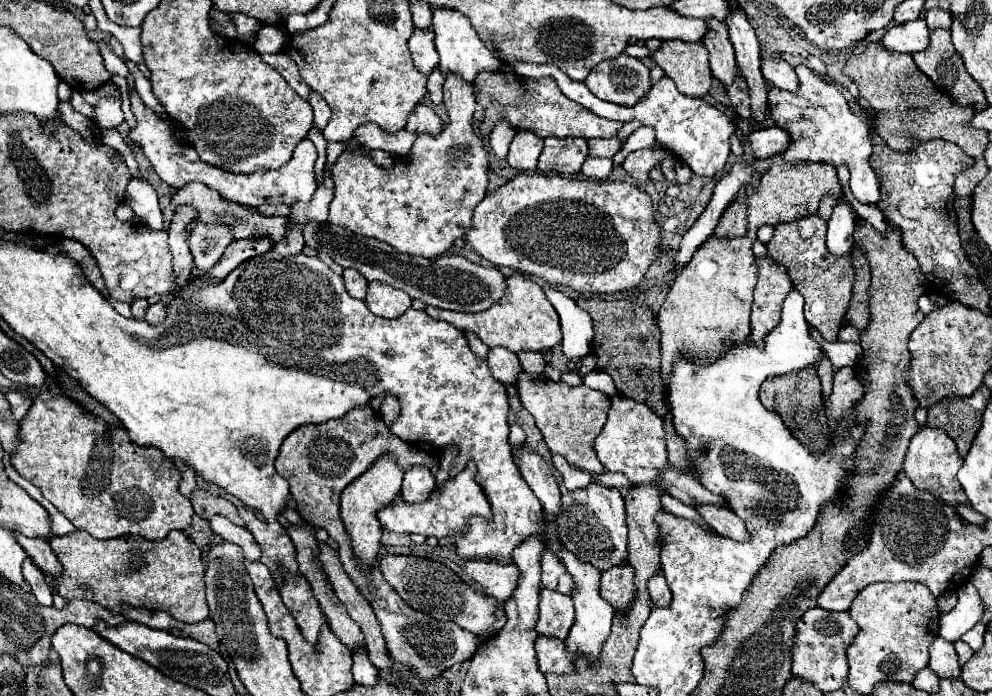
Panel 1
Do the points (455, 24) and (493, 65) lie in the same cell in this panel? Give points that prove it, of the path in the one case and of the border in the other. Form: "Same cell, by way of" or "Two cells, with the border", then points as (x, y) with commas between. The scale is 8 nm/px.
Same cell, by way of (468, 45)

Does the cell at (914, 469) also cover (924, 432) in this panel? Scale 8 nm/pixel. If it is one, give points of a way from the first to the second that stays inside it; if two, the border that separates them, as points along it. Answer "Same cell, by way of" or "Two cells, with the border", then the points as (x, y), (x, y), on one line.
Same cell, by way of (912, 460)

